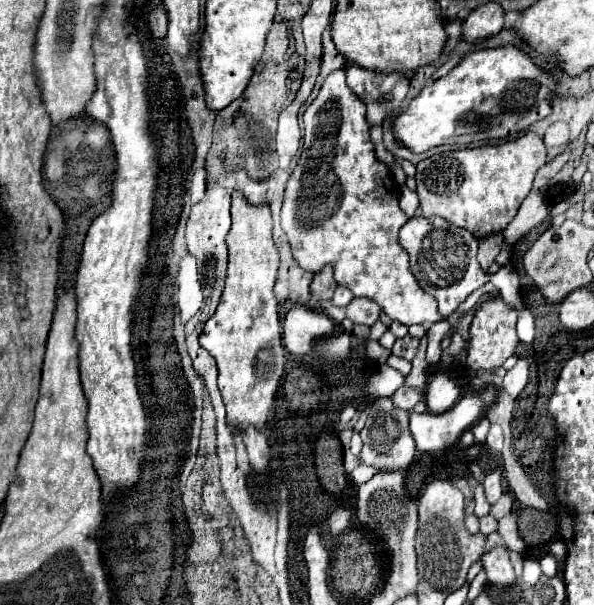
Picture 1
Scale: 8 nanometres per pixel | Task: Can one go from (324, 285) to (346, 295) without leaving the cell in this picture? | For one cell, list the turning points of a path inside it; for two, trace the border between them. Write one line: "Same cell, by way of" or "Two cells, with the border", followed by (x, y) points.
Two cells, with the border (329, 304), (330, 300), (333, 298), (335, 289), (337, 289), (338, 286)

